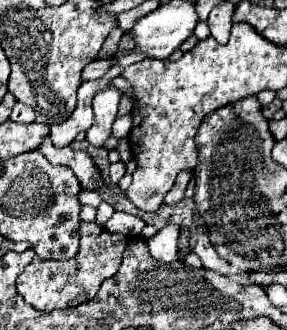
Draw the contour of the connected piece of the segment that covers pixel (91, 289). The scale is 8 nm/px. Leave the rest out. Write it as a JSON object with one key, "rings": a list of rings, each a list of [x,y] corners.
{"rings":[[[82,223],[80,235],[82,235],[82,247],[78,257],[68,261],[46,261],[34,257],[32,263],[20,273],[16,281],[16,289],[24,297],[24,301],[30,303],[34,309],[52,311],[52,309],[66,309],[86,303],[96,297],[102,281],[110,279],[118,271],[128,237],[108,233],[104,227],[96,223]]]}

